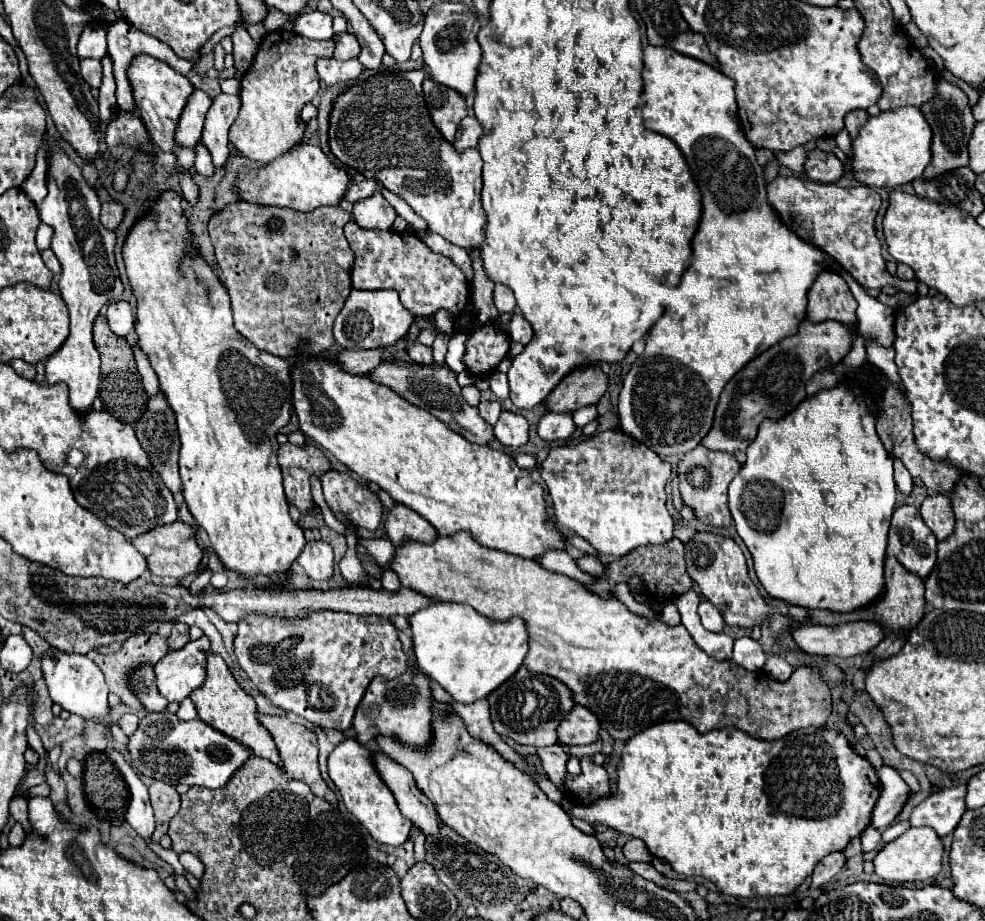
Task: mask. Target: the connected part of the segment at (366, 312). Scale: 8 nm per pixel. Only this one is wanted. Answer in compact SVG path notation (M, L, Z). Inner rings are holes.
M352 289L342 311L334 321L334 339L344 349L378 349L394 345L408 333L412 313L400 303L396 291L358 291Z

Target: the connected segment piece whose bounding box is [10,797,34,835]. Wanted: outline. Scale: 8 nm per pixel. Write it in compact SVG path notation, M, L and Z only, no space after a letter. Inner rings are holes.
M14 797L10 803L10 815L24 827L26 835L30 835L34 829L28 819L28 799L26 797Z

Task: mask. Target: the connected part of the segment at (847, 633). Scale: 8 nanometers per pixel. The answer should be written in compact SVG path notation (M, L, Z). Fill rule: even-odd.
M844 623L844 625L802 625L790 633L792 641L798 649L812 655L836 655L836 657L852 657L860 653L868 653L882 641L884 629L878 623Z

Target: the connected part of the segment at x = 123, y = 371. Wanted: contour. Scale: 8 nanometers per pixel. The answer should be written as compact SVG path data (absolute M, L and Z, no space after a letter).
M104 317L96 319L96 325L94 325L94 345L100 353L100 359L102 359L102 375L100 375L100 399L104 403L104 409L112 413L112 417L116 417L118 421L122 423L136 423L142 413L146 411L146 401L148 401L148 395L142 387L142 377L136 369L136 361L134 361L134 351L132 351L132 345L114 335L108 327L108 321Z

